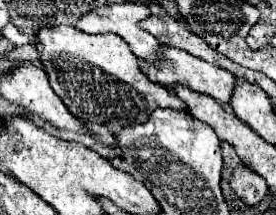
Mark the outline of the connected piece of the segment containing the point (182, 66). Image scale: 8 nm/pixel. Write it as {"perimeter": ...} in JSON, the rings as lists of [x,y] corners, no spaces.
{"perimeter":[[[161,46],[161,58],[163,58],[161,66],[153,66],[153,64],[149,64],[145,60],[139,60],[141,70],[145,70],[145,74],[149,76],[151,82],[161,84],[161,86],[169,86],[169,88],[173,84],[181,84],[181,86],[187,86],[187,88],[191,88],[195,92],[209,94],[211,98],[215,98],[221,104],[229,102],[229,96],[233,92],[233,80],[235,80],[231,72],[227,72],[227,70],[223,70],[219,66],[213,66],[213,64],[209,64],[205,60],[199,60],[199,58],[187,54],[185,50],[171,48],[171,46]]]}

